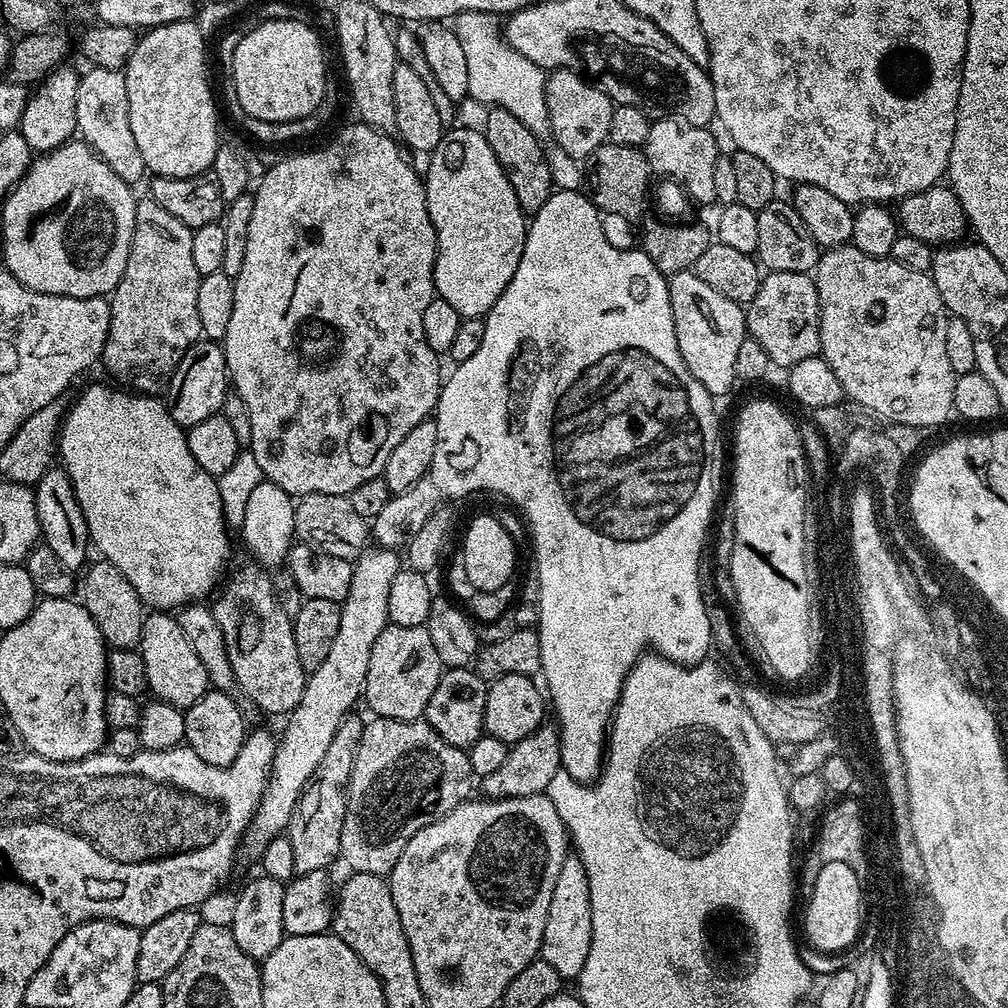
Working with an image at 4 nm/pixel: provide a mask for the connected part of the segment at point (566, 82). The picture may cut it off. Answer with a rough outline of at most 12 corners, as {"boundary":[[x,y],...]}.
{"boundary":[[575,67],[549,71],[555,147],[583,161],[608,140],[614,102]]}

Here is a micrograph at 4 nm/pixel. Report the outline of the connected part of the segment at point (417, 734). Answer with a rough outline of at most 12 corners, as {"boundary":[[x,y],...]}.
{"boundary":[[427,720],[364,725],[340,856],[376,872],[473,795]]}

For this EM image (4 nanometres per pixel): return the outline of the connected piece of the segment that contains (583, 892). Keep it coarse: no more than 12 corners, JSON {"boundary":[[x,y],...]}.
{"boundary":[[570,854],[554,882],[539,959],[565,981],[590,958],[592,882]]}

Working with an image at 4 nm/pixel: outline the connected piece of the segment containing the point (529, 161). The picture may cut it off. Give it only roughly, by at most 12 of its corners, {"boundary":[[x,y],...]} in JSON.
{"boundary":[[510,110],[482,125],[525,217],[554,191],[545,145]]}

